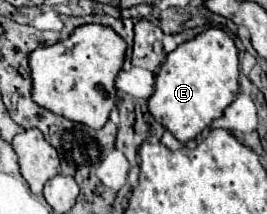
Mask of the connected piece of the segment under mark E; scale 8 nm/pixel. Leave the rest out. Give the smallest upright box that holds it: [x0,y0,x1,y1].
[149,28,239,142]

